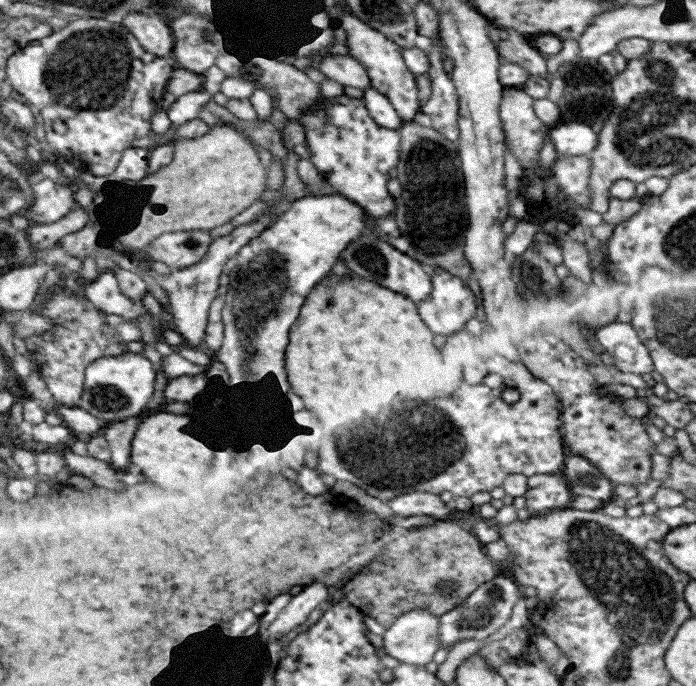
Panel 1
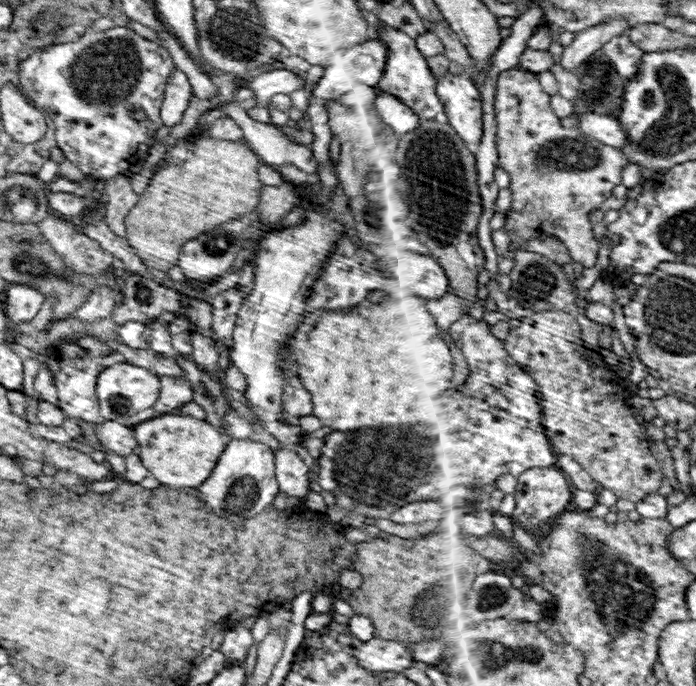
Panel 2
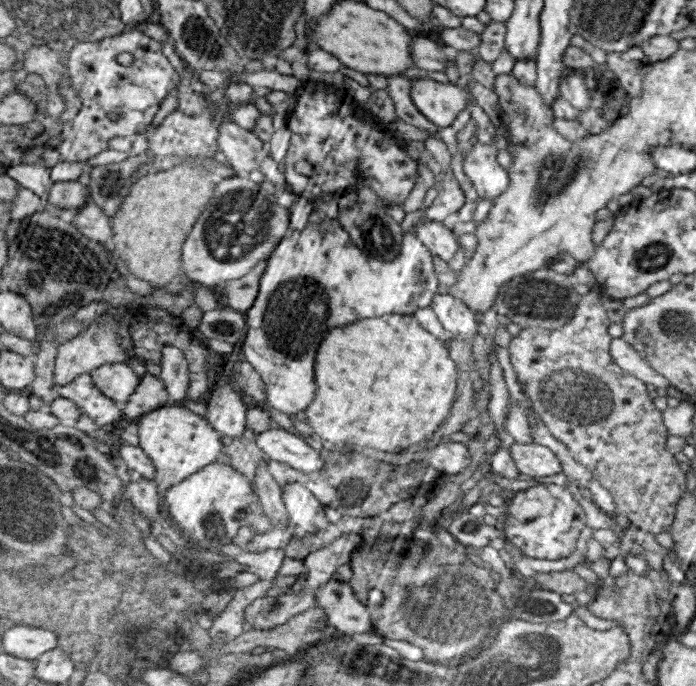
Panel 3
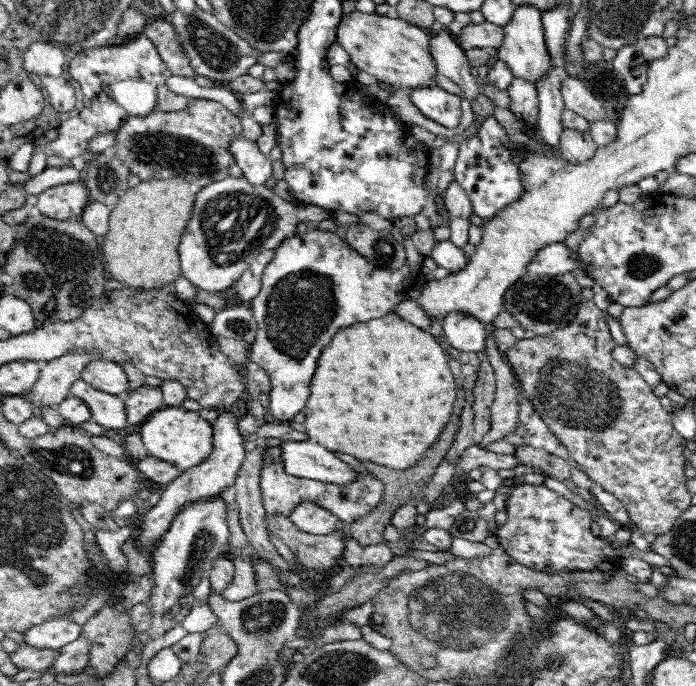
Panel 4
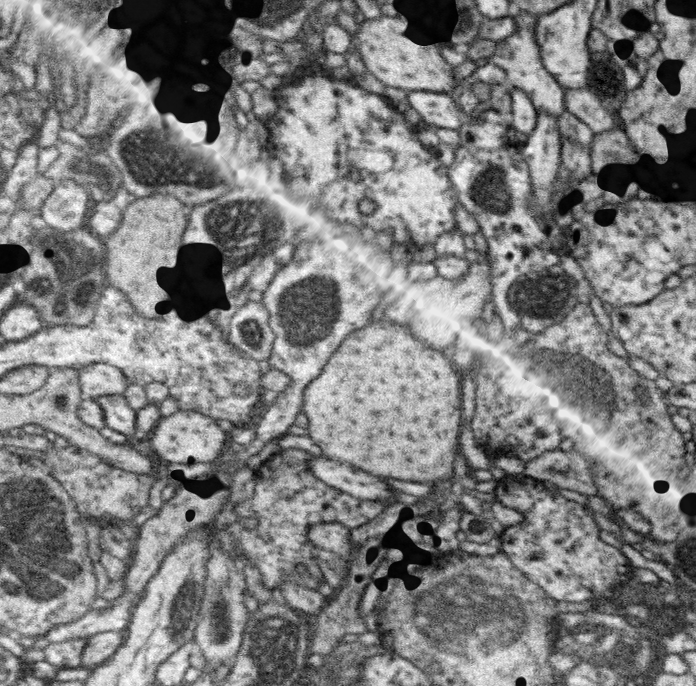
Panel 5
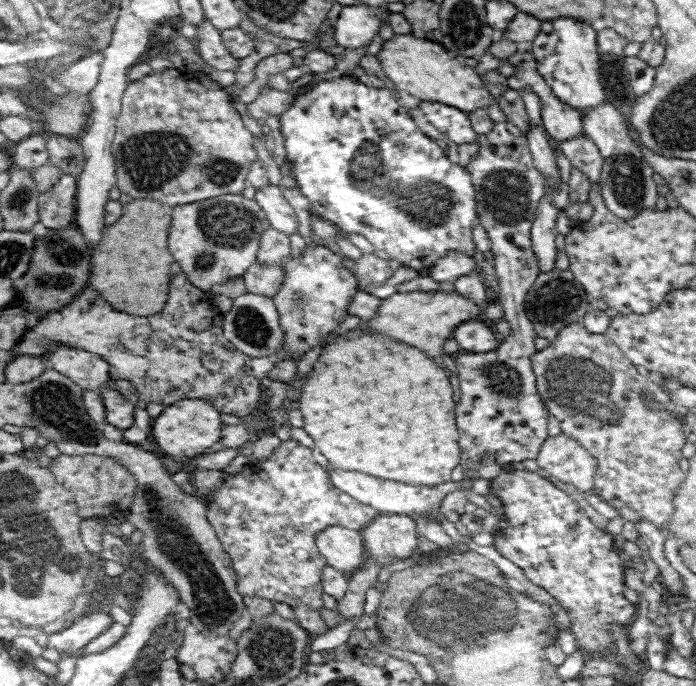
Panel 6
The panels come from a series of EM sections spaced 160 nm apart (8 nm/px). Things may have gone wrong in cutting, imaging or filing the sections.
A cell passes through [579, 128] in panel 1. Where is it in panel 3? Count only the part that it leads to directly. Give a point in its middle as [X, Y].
[674, 161]

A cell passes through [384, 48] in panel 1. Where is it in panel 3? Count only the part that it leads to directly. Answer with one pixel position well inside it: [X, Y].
[439, 104]

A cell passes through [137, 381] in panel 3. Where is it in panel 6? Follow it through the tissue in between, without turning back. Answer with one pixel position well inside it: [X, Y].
[91, 371]

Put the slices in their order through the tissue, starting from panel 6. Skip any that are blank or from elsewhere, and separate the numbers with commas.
6, 5, 4, 3, 2, 1

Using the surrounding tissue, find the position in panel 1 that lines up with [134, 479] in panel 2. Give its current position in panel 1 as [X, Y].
[124, 476]

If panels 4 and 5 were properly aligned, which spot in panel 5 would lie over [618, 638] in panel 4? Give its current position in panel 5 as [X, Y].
[624, 643]

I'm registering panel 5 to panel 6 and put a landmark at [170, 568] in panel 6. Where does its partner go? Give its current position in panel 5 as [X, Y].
[176, 573]

